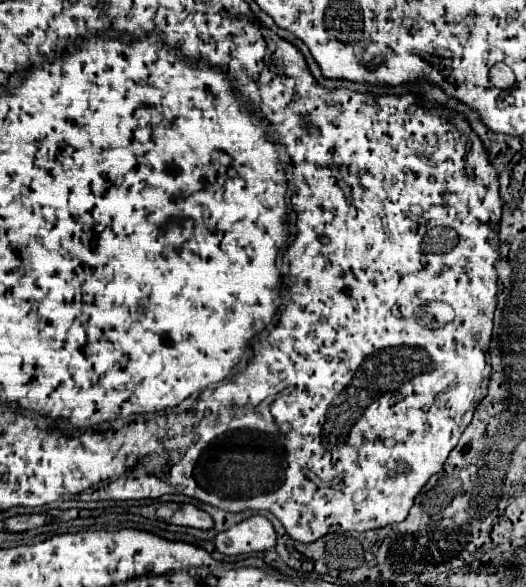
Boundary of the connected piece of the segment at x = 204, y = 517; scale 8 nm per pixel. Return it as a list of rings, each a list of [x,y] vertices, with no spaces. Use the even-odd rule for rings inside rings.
[[[178,504],[174,514],[170,516],[172,524],[180,524],[180,526],[192,526],[192,528],[202,528],[208,530],[214,526],[210,514],[206,514],[204,510],[196,508],[194,504]]]

